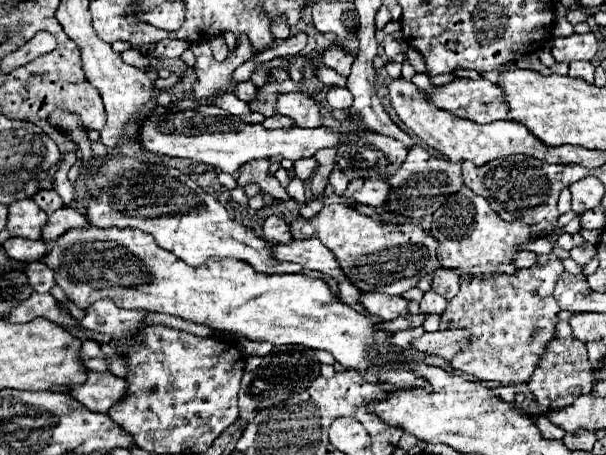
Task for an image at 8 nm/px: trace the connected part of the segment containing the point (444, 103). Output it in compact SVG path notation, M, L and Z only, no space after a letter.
M456 78L446 86L428 90L428 96L438 108L478 124L510 118L504 90L488 80L474 82L470 78Z

